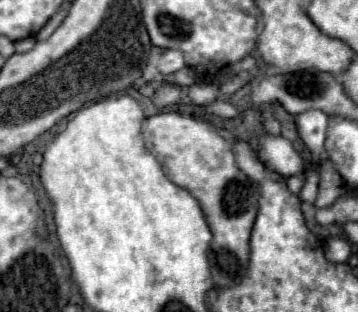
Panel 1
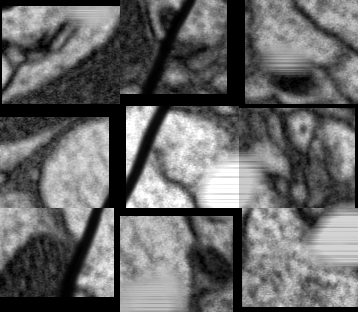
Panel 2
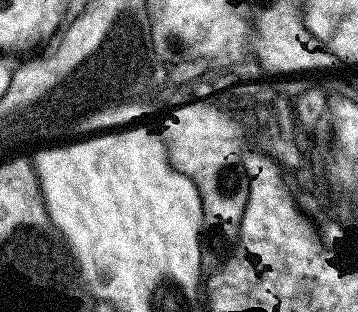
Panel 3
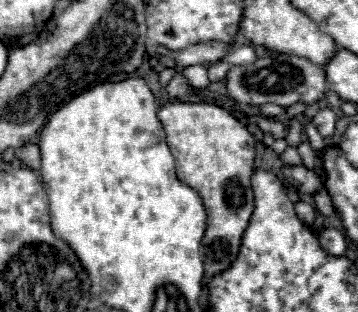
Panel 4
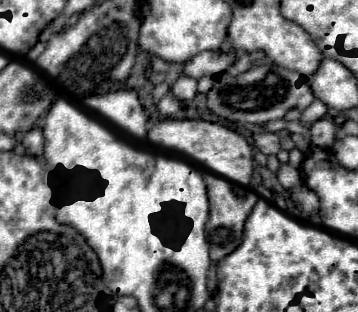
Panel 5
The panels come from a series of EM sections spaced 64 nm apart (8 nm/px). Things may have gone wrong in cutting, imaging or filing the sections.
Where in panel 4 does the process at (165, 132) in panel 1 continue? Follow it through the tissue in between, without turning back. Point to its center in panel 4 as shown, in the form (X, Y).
(214, 153)

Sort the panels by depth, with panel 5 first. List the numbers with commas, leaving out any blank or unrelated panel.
5, 4, 3, 2, 1

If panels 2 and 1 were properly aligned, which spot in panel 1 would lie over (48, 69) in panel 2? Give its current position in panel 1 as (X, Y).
(37, 60)

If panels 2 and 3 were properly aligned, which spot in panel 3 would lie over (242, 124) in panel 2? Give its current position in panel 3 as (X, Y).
(250, 114)

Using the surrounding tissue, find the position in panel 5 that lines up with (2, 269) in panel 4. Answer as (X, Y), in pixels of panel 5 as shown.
(7, 259)

